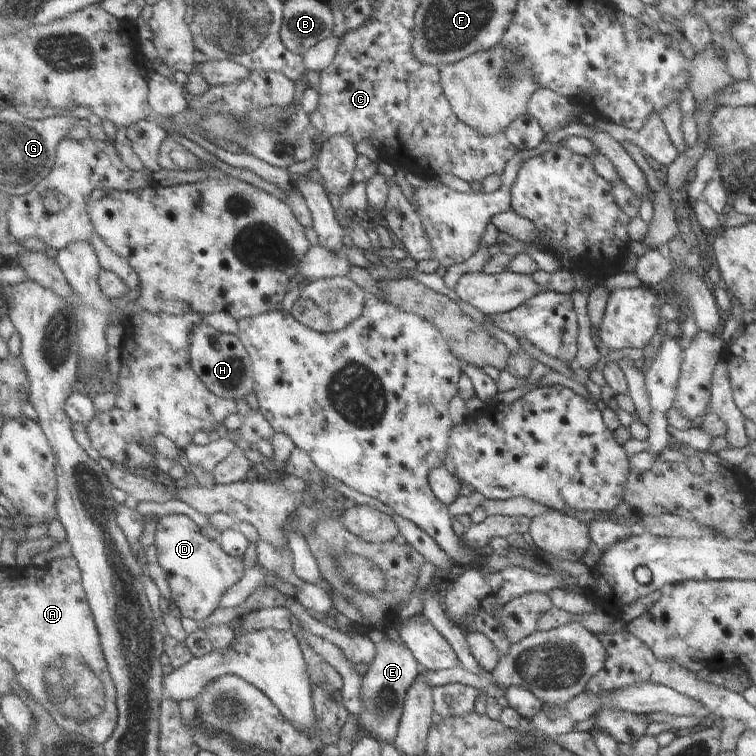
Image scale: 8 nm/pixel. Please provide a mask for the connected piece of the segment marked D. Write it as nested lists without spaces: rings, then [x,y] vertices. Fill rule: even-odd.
[[[169,514],[162,516],[154,534],[156,558],[166,573],[171,596],[183,617],[194,621],[209,618],[221,607],[221,598],[245,576],[242,557],[227,554],[217,538],[207,538],[187,515]]]

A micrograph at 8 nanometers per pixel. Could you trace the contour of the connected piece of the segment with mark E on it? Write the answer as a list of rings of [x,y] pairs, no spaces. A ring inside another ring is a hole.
[[[370,629],[367,636],[375,644],[376,656],[369,664],[370,669],[365,673],[361,682],[363,686],[363,714],[358,716],[358,726],[375,736],[381,744],[394,744],[398,735],[399,722],[403,716],[407,690],[417,680],[421,664],[415,658],[407,644],[393,643],[381,629]]]

